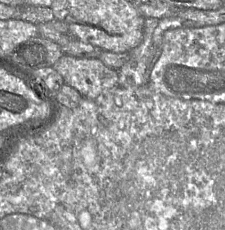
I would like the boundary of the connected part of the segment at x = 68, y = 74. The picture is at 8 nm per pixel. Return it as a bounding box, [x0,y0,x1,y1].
[52,54,119,98]

